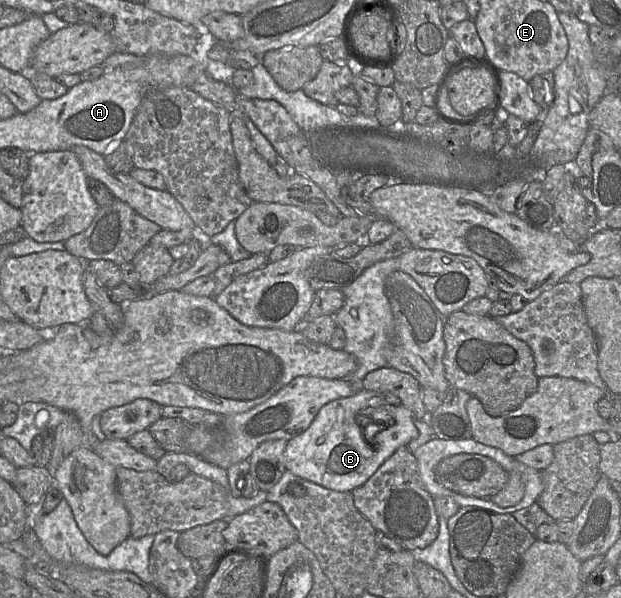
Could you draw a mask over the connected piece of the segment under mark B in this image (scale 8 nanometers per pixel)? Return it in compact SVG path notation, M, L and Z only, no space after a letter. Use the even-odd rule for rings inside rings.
M359 388L355 395L339 398L323 406L304 432L287 441L284 463L286 471L290 471L300 478L330 490L351 492L362 486L398 448L407 446L418 435L419 431L415 426L412 412L401 404L399 398L391 393L379 393ZM391 418L394 418L393 425L371 437L369 437L368 431L364 431L361 426L362 423L370 420L373 421L370 424L388 425Z

